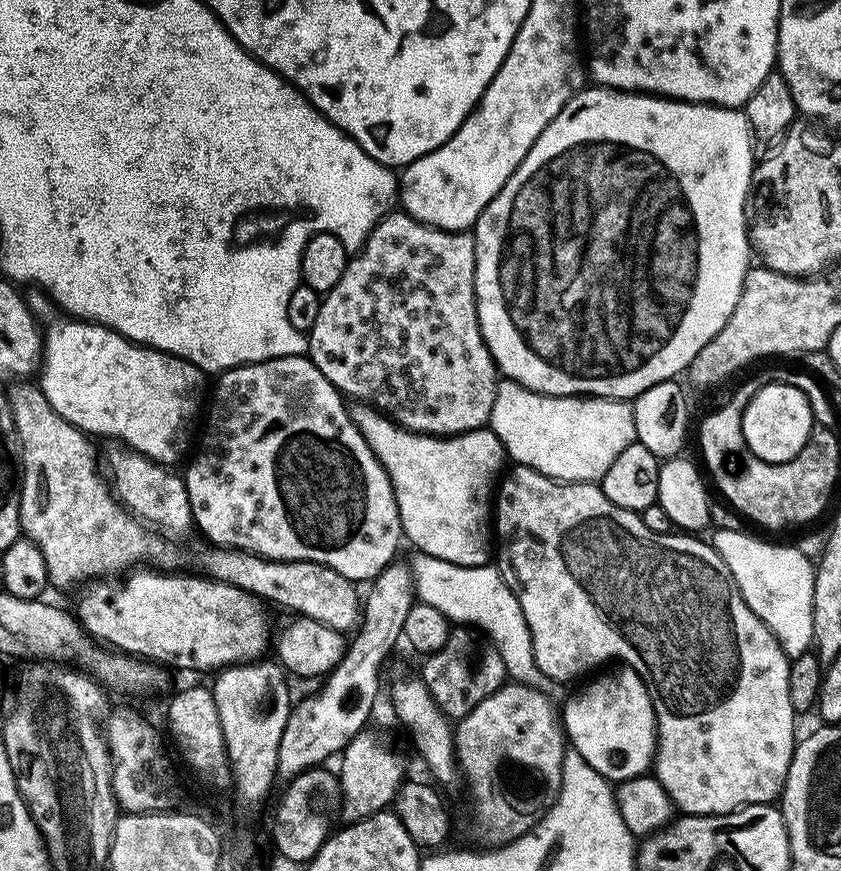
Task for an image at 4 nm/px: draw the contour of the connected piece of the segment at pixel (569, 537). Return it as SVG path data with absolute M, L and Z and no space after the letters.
M523 466L513 467L513 472L499 481L494 496L494 532L500 535L504 545L500 548L498 567L500 575L518 598L526 626L532 624L636 624L632 640L620 640L616 636L616 648L624 652L623 663L633 668L644 679L652 699L652 709L656 715L656 755L654 775L672 799L673 805L681 813L690 816L721 816L735 812L745 804L770 804L779 801L784 783L790 770L792 753L796 750L796 720L798 713L791 708L790 682L788 671L790 658L782 650L779 640L767 626L746 606L726 562L711 543L704 544L692 534L669 534L655 532L646 526L643 515L631 512L606 498L603 487L596 482L561 482L551 480L541 472Z

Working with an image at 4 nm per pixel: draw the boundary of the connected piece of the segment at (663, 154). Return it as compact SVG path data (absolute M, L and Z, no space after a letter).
M588 86L588 87L585 87L585 88L584 88L584 89L583 89L583 90L580 90L580 91L577 91L577 92L576 92L576 93L575 93L575 94L573 94L573 96L572 96L572 97L570 97L570 99L568 99L568 101L567 101L567 102L566 102L566 106L565 106L565 107L564 107L564 109L562 109L562 110L561 110L561 112L560 112L560 113L559 113L559 114L557 114L557 116L555 116L555 118L553 118L553 120L552 120L552 121L551 121L551 122L550 122L550 123L549 123L549 124L548 124L548 125L547 125L547 126L546 126L546 130L542 130L542 134L541 134L541 135L540 135L540 136L539 136L539 138L537 138L537 139L536 139L536 141L535 141L535 142L534 142L534 146L530 146L530 150L529 150L529 151L528 151L528 153L527 153L527 154L526 154L526 158L525 158L525 159L524 159L524 160L523 160L523 162L521 162L521 164L520 164L520 165L518 165L518 167L517 167L517 168L516 168L516 169L515 169L515 170L514 170L514 174L513 174L513 175L512 175L512 177L511 177L511 178L510 178L510 179L508 179L508 181L506 181L506 182L505 182L505 184L504 184L504 185L503 185L503 186L502 186L502 190L501 190L501 191L500 191L500 193L499 193L499 194L498 194L498 195L497 195L497 196L495 196L495 197L494 197L494 199L492 199L492 201L490 201L490 202L489 202L489 203L488 203L488 204L487 204L487 206L485 206L485 208L484 208L484 209L483 209L483 210L482 210L482 214L481 214L481 215L480 215L480 217L479 217L479 218L478 218L478 219L477 219L477 220L476 220L476 223L475 223L475 225L474 225L474 235L475 235L475 237L476 237L476 313L477 313L477 314L478 314L478 322L479 322L479 323L480 323L480 333L482 333L482 335L484 335L484 341L485 341L485 342L486 342L486 346L487 346L487 347L488 347L488 349L489 349L489 350L490 350L490 354L491 354L491 355L492 355L492 358L493 358L493 360L495 360L495 361L496 361L496 367L497 367L497 369L499 369L499 371L500 371L500 372L501 372L501 373L503 373L503 375L504 375L504 376L505 376L505 377L507 377L507 379L510 379L510 380L512 380L512 381L513 381L513 382L515 382L515 383L516 383L516 384L521 384L521 385L522 385L522 387L523 387L523 388L528 388L528 389L530 389L530 391L532 391L532 392L541 392L541 394L543 394L543 396L586 396L586 397L589 397L589 398L591 398L591 397L594 397L594 396L602 396L602 397L605 397L605 398L607 398L607 399L609 399L609 400L626 400L626 401L631 401L631 400L632 400L632 399L633 399L633 398L635 398L635 397L637 397L637 396L641 396L641 395L642 395L642 394L643 394L643 392L644 392L644 391L646 391L646 389L648 389L648 388L649 388L649 387L650 387L650 386L654 386L654 385L655 385L655 384L657 384L657 383L658 383L658 382L662 382L662 381L663 381L663 380L671 380L671 379L673 379L673 378L676 378L676 377L679 377L679 375L678 375L678 374L679 374L679 372L680 372L680 375L681 375L681 373L683 373L683 372L684 372L684 371L685 371L685 369L687 369L687 367L688 367L688 365L689 365L689 364L691 364L691 363L692 363L692 359L694 359L694 358L695 358L695 356L696 356L696 355L697 355L697 354L699 354L699 352L700 352L700 351L701 351L701 350L702 350L702 346L706 346L706 342L710 342L710 341L711 341L711 340L713 340L713 339L714 339L714 337L716 337L716 336L717 336L717 334L718 334L718 333L720 333L720 332L721 332L721 330L723 330L723 329L724 329L724 326L725 326L725 324L727 324L727 323L728 323L728 319L729 319L729 318L730 318L730 314L731 314L731 313L732 313L732 311L733 311L733 310L734 310L734 306L735 306L735 305L736 305L736 303L737 303L737 302L738 302L738 298L739 298L739 297L740 297L740 295L741 295L741 294L742 294L742 286L743 286L743 285L744 285L744 279L745 279L745 278L746 278L746 274L747 274L747 273L748 273L748 269L749 269L749 267L750 267L750 261L748 261L748 256L749 256L749 257L750 257L750 245L749 245L749 243L748 243L748 229L749 229L749 225L748 225L748 224L747 224L747 223L746 223L746 216L745 216L745 220L744 220L744 203L746 203L746 202L747 202L747 200L748 200L748 188L749 188L749 189L751 189L751 188L752 188L752 187L753 187L753 182L752 182L752 174L753 174L753 171L754 171L754 159L753 159L753 160L752 160L752 144L753 144L753 145L754 145L754 137L753 137L753 134L752 134L752 130L751 130L751 128L749 128L749 126L748 126L748 118L747 118L747 115L745 115L745 113L744 113L744 112L743 112L743 111L740 111L740 110L737 110L737 109L734 109L734 108L721 108L721 107L719 107L719 106L717 106L717 105L715 105L715 104L694 104L694 103L691 103L691 102L685 102L685 101L682 101L682 100L674 100L674 99L671 99L671 98L661 98L661 97L659 97L659 96L657 96L657 95L655 95L655 94L637 94L637 93L634 93L634 92L625 92L625 91L623 91L623 90L617 90L617 89L615 89L615 88L605 88L605 87L603 87L603 86Z

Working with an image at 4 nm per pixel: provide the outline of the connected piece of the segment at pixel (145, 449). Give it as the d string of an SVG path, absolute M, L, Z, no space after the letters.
M79 318L63 319L58 321L57 324L50 325L48 332L46 328L46 335L43 337L42 370L44 366L44 373L41 374L40 380L38 379L38 384L39 387L43 388L50 406L54 406L54 410L58 410L58 414L62 414L62 418L66 418L66 422L70 422L75 428L80 429L81 432L91 434L93 437L113 436L114 439L128 444L124 446L127 446L131 451L138 452L141 456L146 456L149 460L156 461L157 464L172 466L175 460L182 459L184 455L187 457L189 455L188 439L192 436L192 423L195 422L196 415L199 412L201 415L202 409L206 404L206 388L204 392L206 373L197 364L191 364L183 356L174 356L171 352L159 352L156 348L135 344L133 340L126 339L120 332L115 332L113 328L106 328L102 324Z

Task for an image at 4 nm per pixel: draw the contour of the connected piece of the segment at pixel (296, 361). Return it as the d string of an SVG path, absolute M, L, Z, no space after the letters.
M301 354L301 356L276 356L273 360L261 359L255 364L241 364L238 368L229 368L227 372L219 373L218 379L220 380L216 384L216 389L211 389L210 403L206 408L206 416L208 412L208 429L204 432L204 445L200 448L200 453L196 457L191 457L192 465L188 468L188 473L183 473L182 479L186 486L186 494L190 498L190 506L192 507L192 518L195 527L201 528L204 531L205 541L211 542L213 545L221 548L238 548L241 552L254 552L257 556L264 556L267 560L313 560L319 564L324 564L328 568L338 570L338 574L342 574L347 580L353 582L371 582L375 580L376 576L381 570L388 567L397 559L396 547L399 546L400 540L402 544L402 529L400 526L400 515L398 514L398 506L396 505L396 491L392 489L392 483L390 478L386 474L386 470L380 465L380 459L374 455L370 450L370 446L366 442L366 438L358 430L358 426L352 421L352 413L349 405L346 403L345 397L334 387L334 385L327 380L327 378L320 373L318 366L314 366L314 362L307 355Z

